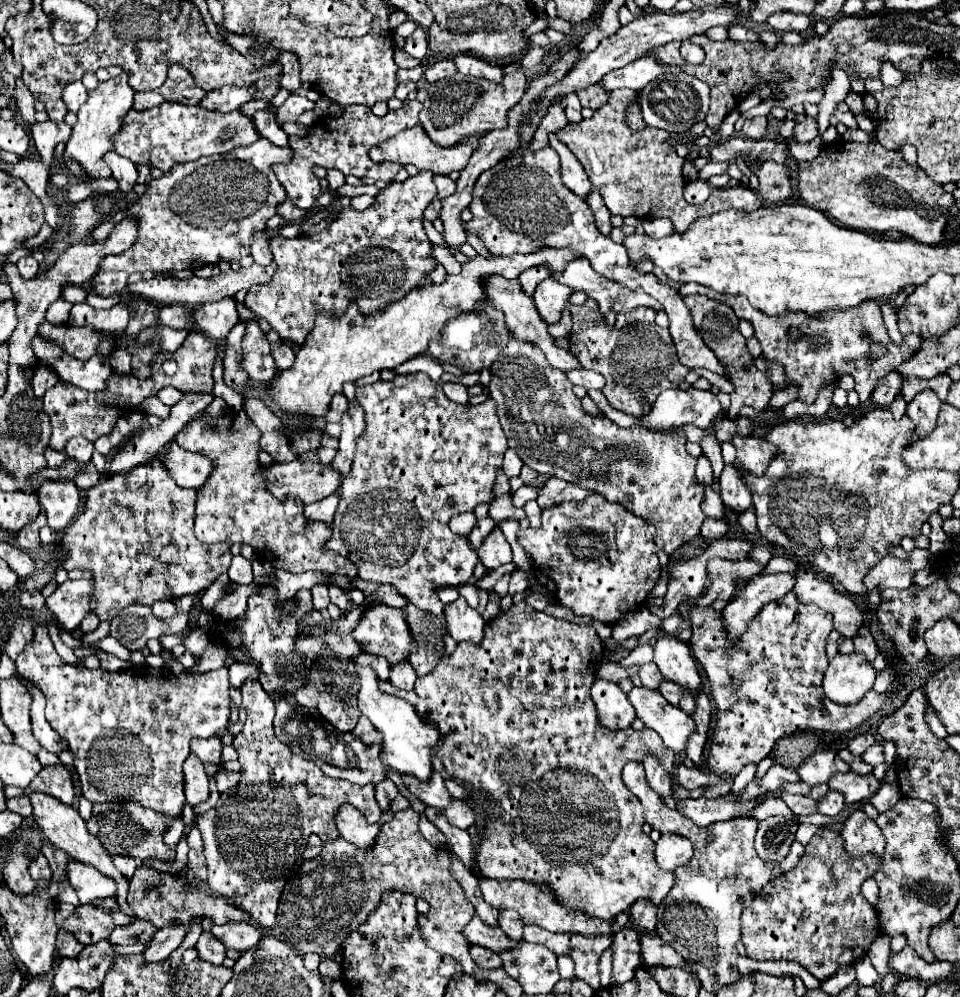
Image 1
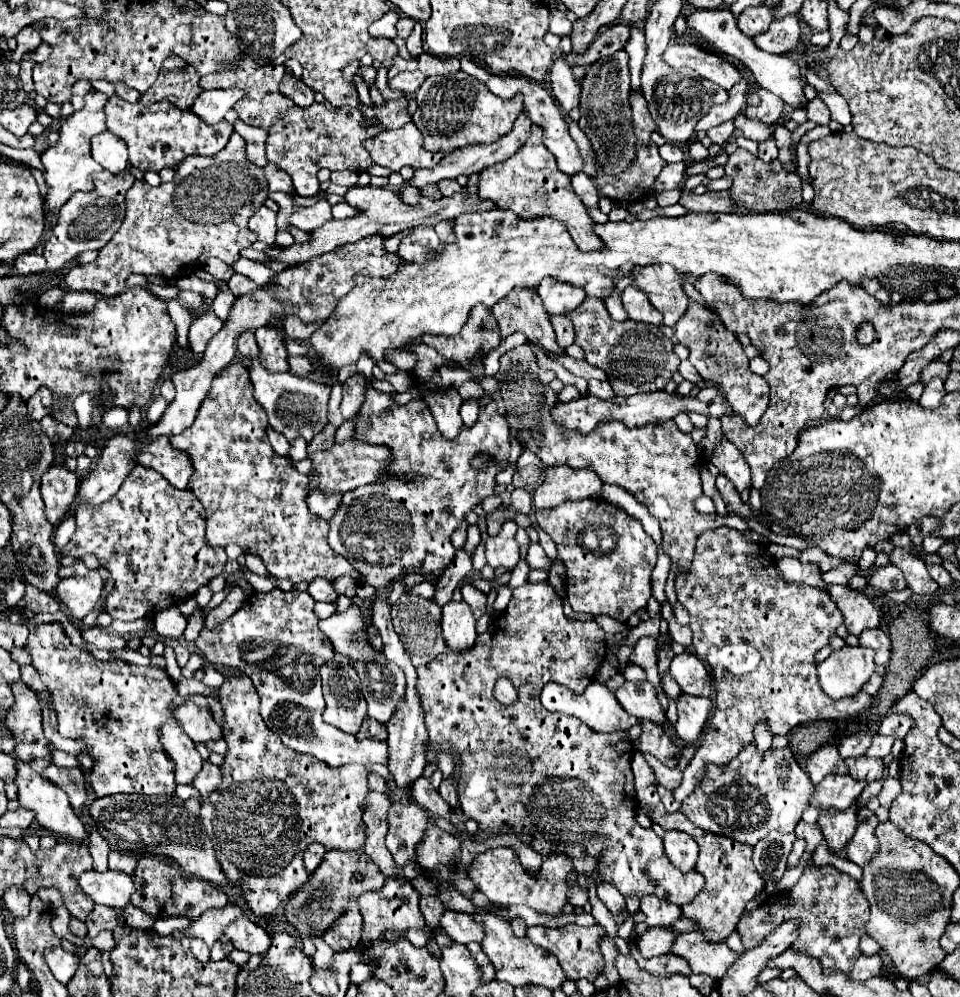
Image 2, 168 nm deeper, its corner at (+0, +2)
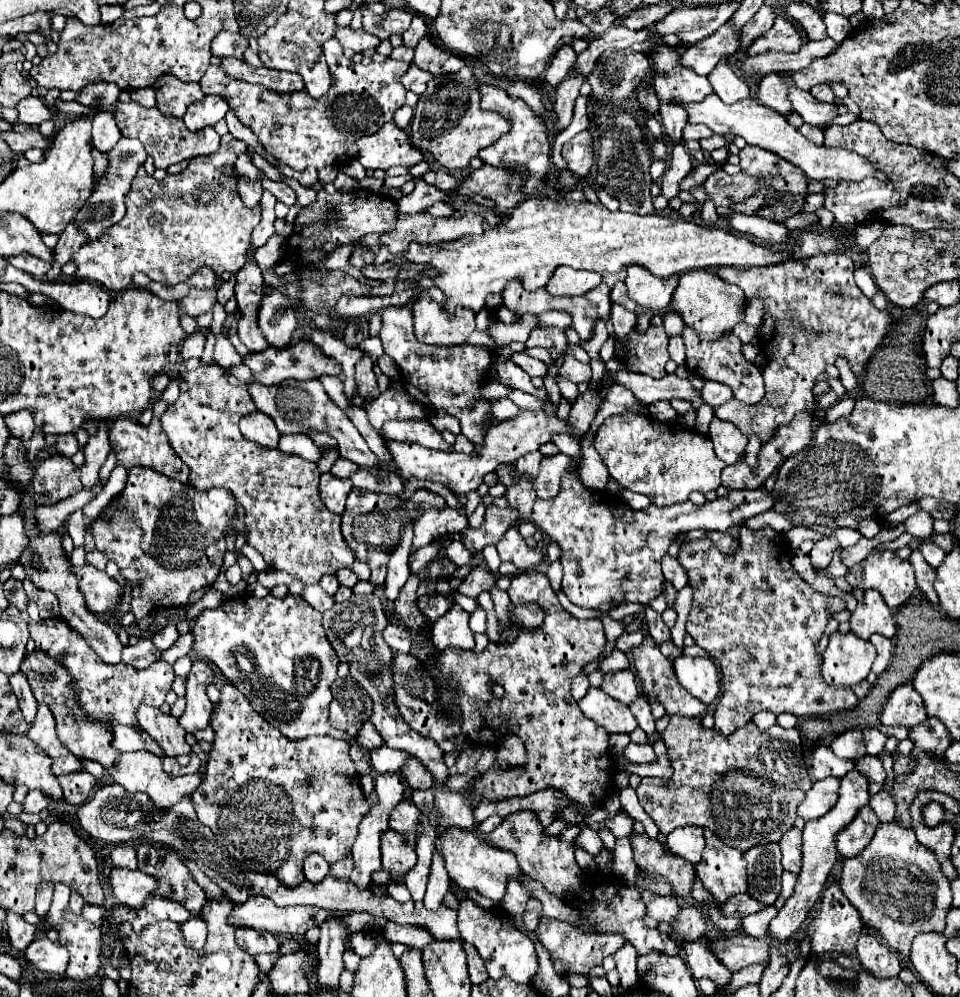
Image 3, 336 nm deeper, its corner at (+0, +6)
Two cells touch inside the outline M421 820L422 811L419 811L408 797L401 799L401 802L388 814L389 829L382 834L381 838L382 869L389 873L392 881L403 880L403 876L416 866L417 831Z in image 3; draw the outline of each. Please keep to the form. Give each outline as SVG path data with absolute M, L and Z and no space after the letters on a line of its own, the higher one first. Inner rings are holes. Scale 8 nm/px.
M408 797L401 799L401 802L388 814L389 829L401 834L404 843L409 845L410 849L416 849L417 831L421 820L422 811L419 811Z
M387 829L387 831L382 834L381 852L382 869L389 873L392 881L403 880L403 876L408 874L408 872L411 871L414 866L416 866L416 849L410 849L410 846L404 843L401 834L394 832L394 830Z

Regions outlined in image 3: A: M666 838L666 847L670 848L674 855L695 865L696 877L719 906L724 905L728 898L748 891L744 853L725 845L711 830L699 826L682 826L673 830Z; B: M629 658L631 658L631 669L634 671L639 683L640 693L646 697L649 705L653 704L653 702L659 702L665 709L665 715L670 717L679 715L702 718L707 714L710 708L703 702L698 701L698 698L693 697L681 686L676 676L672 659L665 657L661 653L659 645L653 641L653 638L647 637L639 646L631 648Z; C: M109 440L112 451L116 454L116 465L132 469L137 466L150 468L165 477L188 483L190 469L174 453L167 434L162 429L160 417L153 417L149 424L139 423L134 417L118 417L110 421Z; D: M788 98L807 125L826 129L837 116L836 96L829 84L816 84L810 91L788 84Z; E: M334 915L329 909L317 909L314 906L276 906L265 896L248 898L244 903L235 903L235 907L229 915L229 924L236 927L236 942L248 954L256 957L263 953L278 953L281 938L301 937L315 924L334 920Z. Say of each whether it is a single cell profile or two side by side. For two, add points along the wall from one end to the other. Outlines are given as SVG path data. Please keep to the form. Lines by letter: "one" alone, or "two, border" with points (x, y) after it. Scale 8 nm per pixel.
A: two, border (704, 829), (704, 847), (700, 860), (696, 865)
B: one
C: one
D: two, border (810, 91), (818, 100), (834, 103)
E: two, border (236, 927), (253, 927), (268, 931), (280, 938)

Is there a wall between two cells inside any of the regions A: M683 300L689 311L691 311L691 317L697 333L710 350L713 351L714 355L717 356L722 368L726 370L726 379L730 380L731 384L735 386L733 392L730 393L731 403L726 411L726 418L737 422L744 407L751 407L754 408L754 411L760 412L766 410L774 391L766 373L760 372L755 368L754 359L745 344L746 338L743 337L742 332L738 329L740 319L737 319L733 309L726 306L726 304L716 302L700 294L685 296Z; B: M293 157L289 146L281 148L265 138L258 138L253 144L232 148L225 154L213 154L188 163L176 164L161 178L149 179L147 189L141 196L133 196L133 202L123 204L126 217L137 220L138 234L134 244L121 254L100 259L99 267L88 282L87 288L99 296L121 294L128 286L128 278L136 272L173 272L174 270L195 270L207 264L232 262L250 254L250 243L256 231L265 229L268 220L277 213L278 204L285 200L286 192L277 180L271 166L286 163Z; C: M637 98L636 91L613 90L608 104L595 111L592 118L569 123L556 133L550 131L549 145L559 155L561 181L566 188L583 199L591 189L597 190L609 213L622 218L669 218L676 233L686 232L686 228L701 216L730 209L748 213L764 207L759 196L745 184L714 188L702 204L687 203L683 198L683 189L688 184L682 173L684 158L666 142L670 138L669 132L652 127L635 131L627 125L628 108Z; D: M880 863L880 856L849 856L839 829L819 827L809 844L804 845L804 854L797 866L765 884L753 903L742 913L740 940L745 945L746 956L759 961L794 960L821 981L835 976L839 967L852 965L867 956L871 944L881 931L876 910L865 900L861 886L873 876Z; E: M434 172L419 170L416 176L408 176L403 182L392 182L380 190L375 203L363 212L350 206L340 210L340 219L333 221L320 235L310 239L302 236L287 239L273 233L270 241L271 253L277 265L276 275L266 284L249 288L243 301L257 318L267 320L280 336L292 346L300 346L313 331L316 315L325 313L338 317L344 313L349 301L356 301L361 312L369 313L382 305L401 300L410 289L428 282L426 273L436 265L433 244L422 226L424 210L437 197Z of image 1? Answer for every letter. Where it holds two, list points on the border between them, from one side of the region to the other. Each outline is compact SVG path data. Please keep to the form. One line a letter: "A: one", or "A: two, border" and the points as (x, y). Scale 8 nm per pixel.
A: one
B: one
C: two, border (556, 133), (582, 165), (592, 188)
D: one
E: one

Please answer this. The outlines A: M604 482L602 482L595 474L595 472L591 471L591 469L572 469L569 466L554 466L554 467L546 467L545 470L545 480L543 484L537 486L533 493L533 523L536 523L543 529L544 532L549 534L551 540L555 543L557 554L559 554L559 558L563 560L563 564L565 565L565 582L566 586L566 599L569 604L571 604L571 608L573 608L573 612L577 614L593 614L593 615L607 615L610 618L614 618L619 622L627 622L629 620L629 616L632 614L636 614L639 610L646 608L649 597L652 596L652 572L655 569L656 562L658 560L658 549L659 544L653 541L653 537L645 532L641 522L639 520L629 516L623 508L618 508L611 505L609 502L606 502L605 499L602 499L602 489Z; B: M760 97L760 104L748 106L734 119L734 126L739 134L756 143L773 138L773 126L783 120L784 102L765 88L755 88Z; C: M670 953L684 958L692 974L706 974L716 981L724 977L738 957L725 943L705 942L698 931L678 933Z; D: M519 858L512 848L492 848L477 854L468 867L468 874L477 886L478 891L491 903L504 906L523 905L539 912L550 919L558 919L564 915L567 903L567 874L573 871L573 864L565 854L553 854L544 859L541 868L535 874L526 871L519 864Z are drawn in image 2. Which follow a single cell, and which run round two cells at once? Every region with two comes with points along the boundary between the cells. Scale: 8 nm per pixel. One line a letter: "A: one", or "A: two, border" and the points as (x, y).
A: two, border (600, 498), (568, 500), (554, 507), (533, 510)
B: two, border (744, 112), (748, 118), (759, 119), (772, 127)
C: one
D: one

